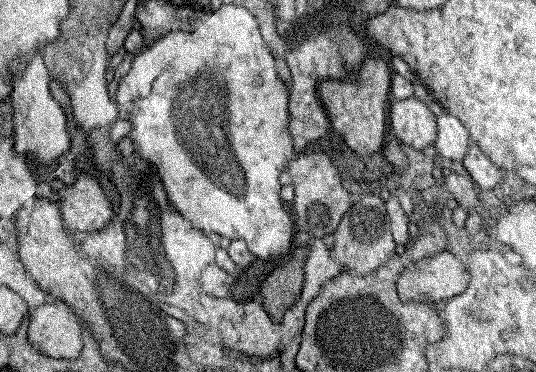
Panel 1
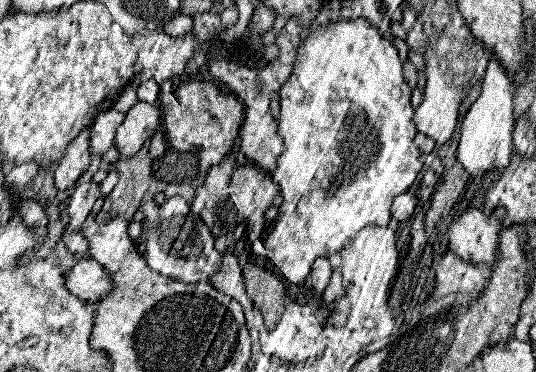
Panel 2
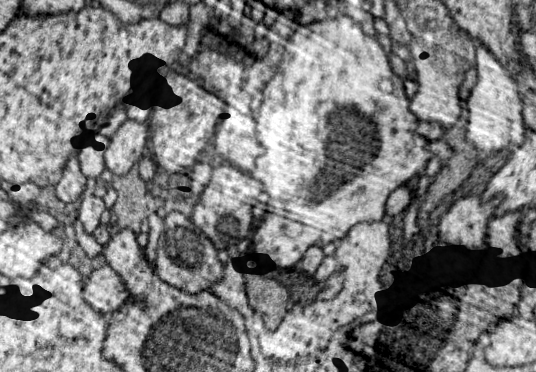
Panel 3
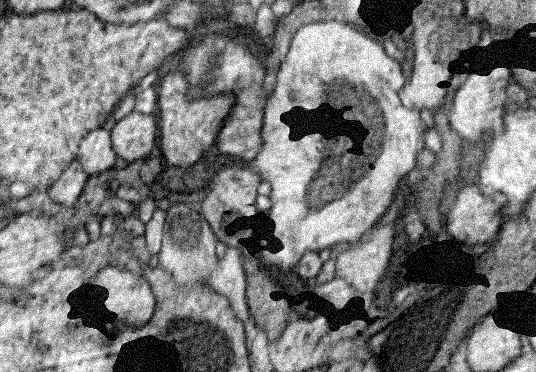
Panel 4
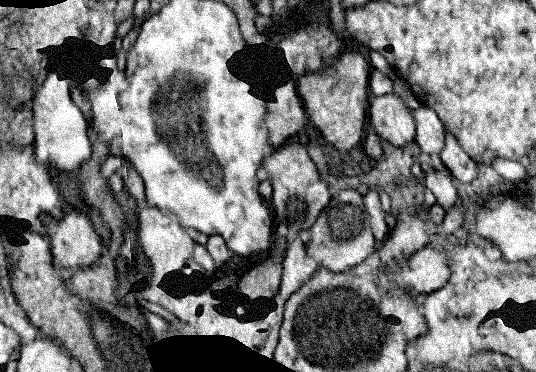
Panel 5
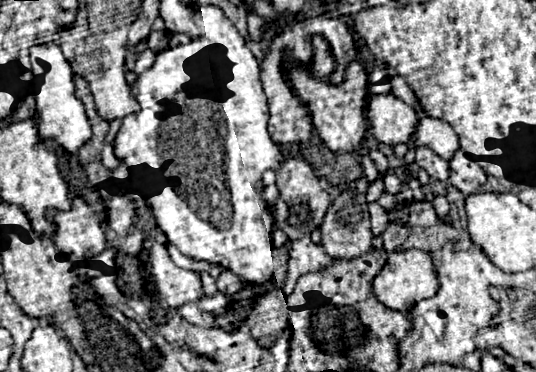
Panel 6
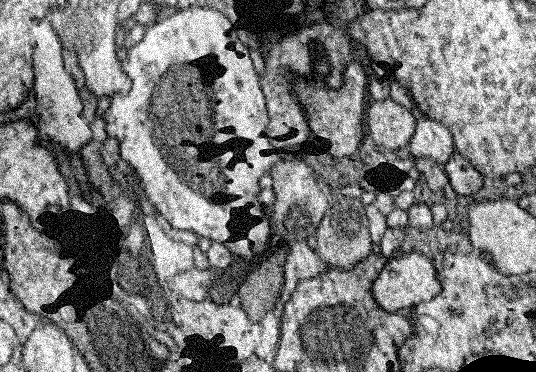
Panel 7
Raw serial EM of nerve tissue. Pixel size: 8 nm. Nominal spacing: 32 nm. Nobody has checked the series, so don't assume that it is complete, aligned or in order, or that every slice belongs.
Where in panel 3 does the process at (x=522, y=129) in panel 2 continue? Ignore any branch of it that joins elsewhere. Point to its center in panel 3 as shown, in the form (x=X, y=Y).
(x=534, y=108)

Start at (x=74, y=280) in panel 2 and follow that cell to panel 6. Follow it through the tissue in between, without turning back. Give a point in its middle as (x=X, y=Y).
(x=409, y=276)

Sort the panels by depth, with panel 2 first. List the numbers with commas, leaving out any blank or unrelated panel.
2, 3, 5, 1, 4, 7, 6

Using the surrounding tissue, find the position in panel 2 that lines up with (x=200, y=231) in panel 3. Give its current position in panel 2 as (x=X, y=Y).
(x=198, y=218)

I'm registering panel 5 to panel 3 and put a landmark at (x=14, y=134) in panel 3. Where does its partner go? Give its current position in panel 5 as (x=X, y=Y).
(x=505, y=104)

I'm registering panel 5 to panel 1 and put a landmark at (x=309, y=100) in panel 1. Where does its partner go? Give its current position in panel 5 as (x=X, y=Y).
(x=288, y=95)

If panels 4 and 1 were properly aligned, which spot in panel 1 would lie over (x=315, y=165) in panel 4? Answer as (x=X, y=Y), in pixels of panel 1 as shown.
(x=240, y=152)

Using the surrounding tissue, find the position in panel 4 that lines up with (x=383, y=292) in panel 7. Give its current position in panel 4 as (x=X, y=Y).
(x=145, y=308)

